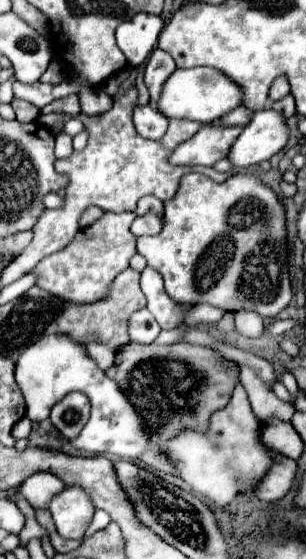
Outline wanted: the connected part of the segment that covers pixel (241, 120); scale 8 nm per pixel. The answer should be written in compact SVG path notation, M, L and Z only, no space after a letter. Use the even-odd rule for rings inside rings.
M240 106L240 108L232 110L232 114L226 114L222 120L218 120L214 124L246 124L250 116L252 116L252 110Z

